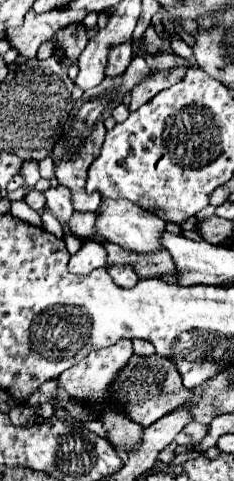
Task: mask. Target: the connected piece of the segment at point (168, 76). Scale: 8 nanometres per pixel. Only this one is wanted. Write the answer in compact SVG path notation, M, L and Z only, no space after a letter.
M173 67L173 71L157 71L153 75L149 75L143 83L139 83L133 93L131 93L131 105L129 111L139 109L143 103L147 103L149 99L153 99L159 91L167 89L169 85L181 81L185 77L189 67Z

